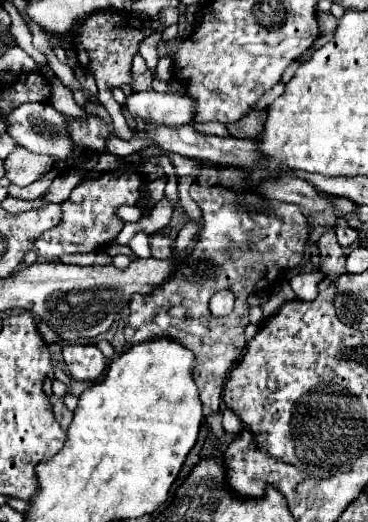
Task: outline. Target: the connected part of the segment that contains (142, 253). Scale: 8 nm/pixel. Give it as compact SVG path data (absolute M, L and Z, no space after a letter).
M137 232L135 238L129 242L129 246L139 258L149 258L151 256L149 254L149 234L145 234L145 232Z

